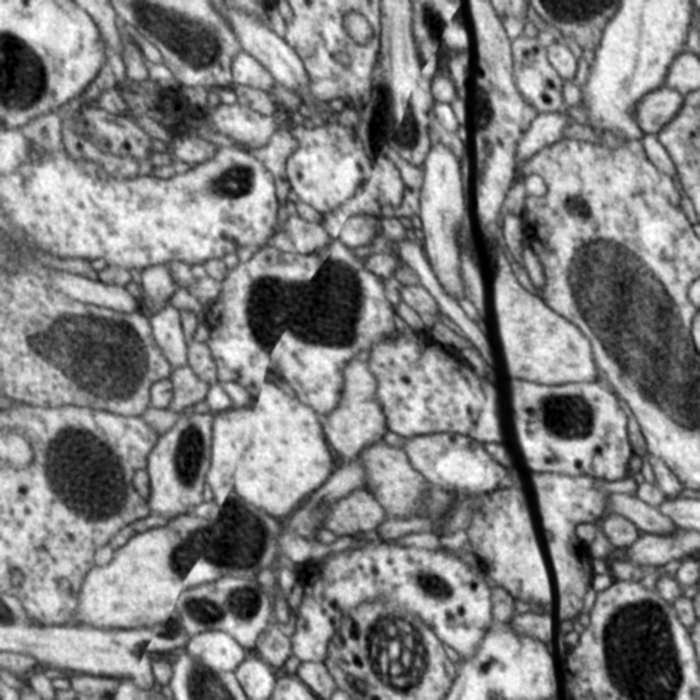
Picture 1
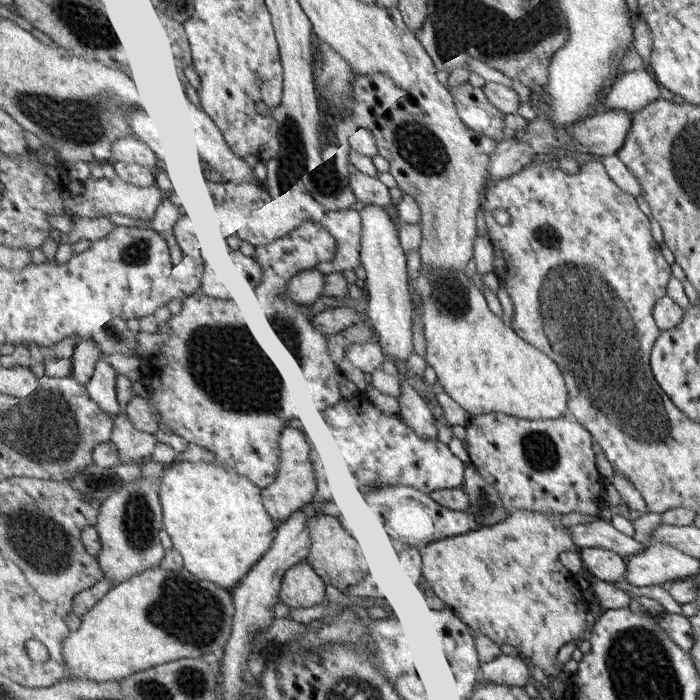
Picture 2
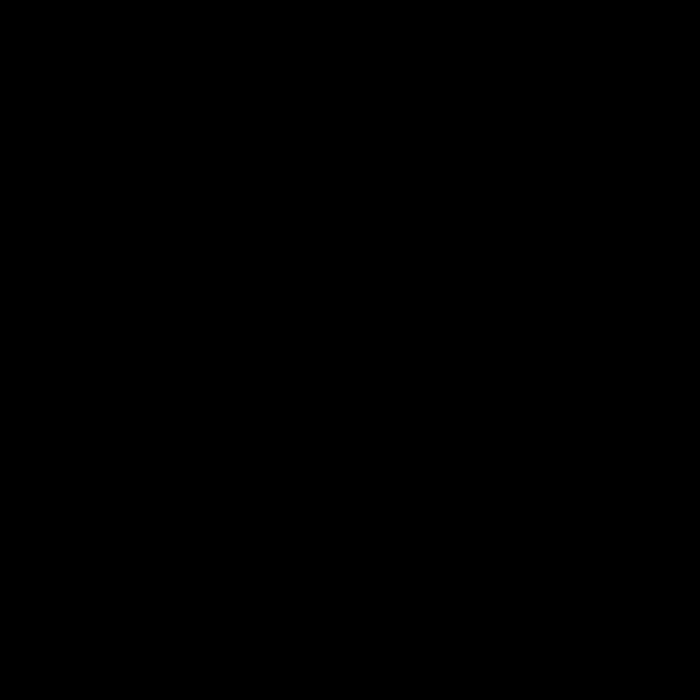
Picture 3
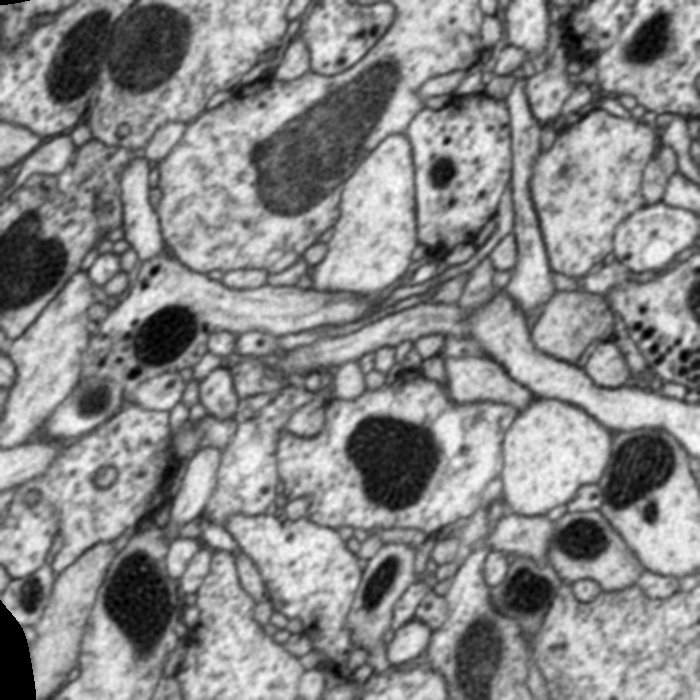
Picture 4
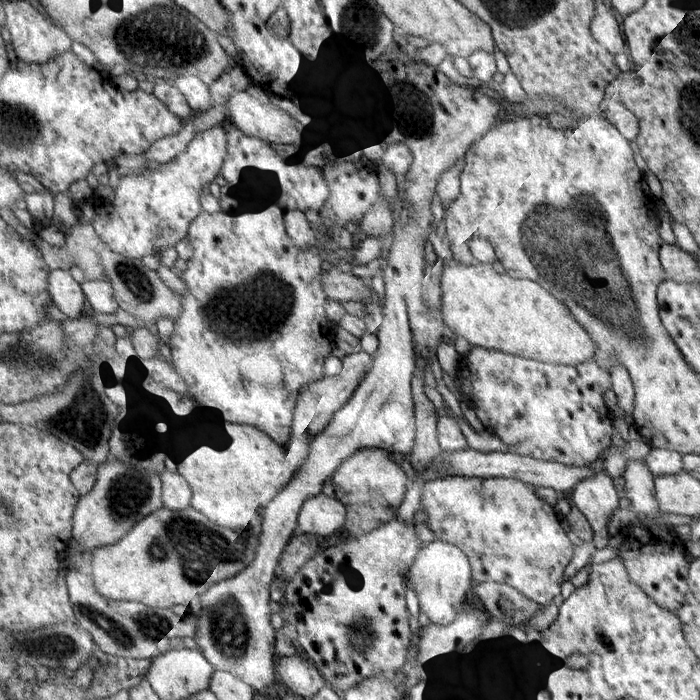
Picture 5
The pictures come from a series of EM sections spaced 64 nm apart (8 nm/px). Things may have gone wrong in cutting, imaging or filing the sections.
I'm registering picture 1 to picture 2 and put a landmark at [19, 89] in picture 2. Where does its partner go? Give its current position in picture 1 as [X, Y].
[152, 3]

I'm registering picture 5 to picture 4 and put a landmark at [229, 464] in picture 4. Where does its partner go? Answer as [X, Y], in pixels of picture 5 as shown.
[268, 148]

